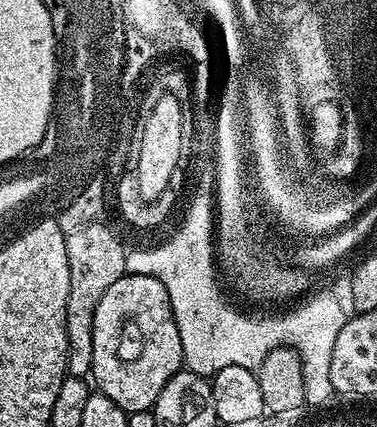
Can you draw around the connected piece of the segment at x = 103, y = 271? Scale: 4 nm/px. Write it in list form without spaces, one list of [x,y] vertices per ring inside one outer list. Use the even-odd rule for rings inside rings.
[[[103,221],[90,223],[92,230],[81,228],[76,238],[66,237],[66,260],[70,264],[70,296],[66,296],[66,340],[68,341],[68,374],[87,379],[94,360],[94,312],[98,300],[106,296],[106,288],[123,278],[126,246]]]

